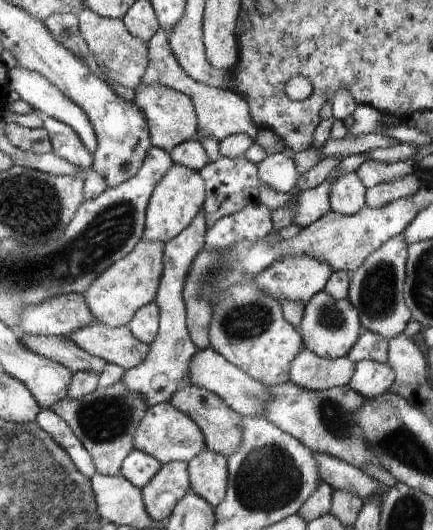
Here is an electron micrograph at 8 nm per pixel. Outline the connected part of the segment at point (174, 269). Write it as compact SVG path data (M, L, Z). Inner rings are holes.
M203 209L185 231L166 243L165 270L158 295L154 300L159 304L162 312L158 339L151 344L151 352L147 354L147 360L143 360L143 364L139 364L137 368L131 368L129 372L124 372L121 377L123 384L127 384L127 388L143 394L149 407L170 402L175 392L180 389L184 379L187 378L191 359L198 351L197 346L191 340L189 328L187 328L187 307L183 294L191 264L194 264L205 246L208 229L207 216Z

